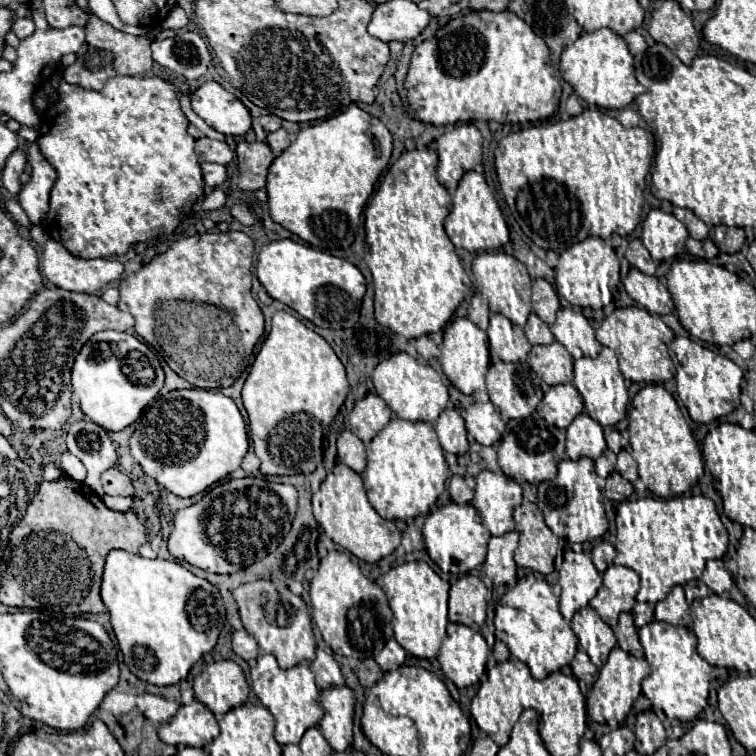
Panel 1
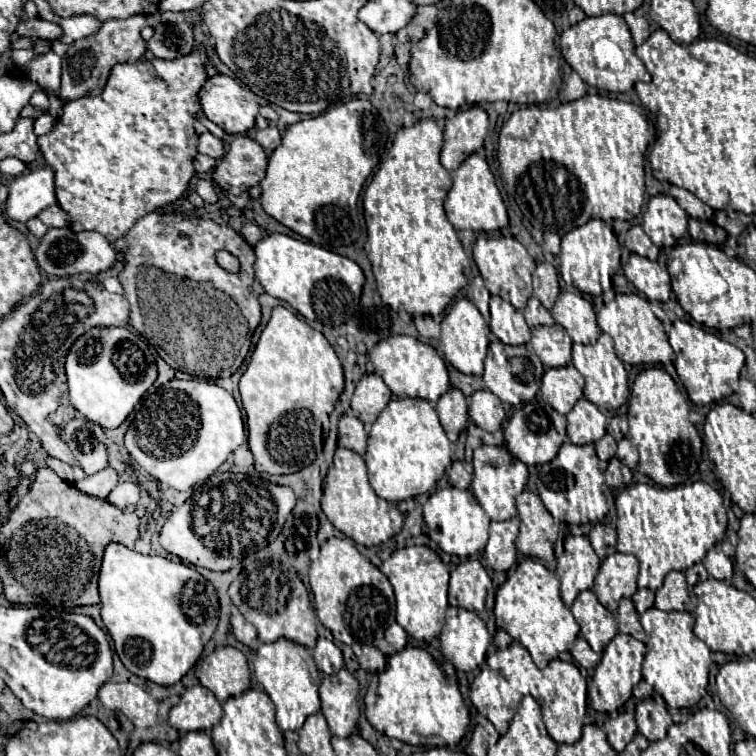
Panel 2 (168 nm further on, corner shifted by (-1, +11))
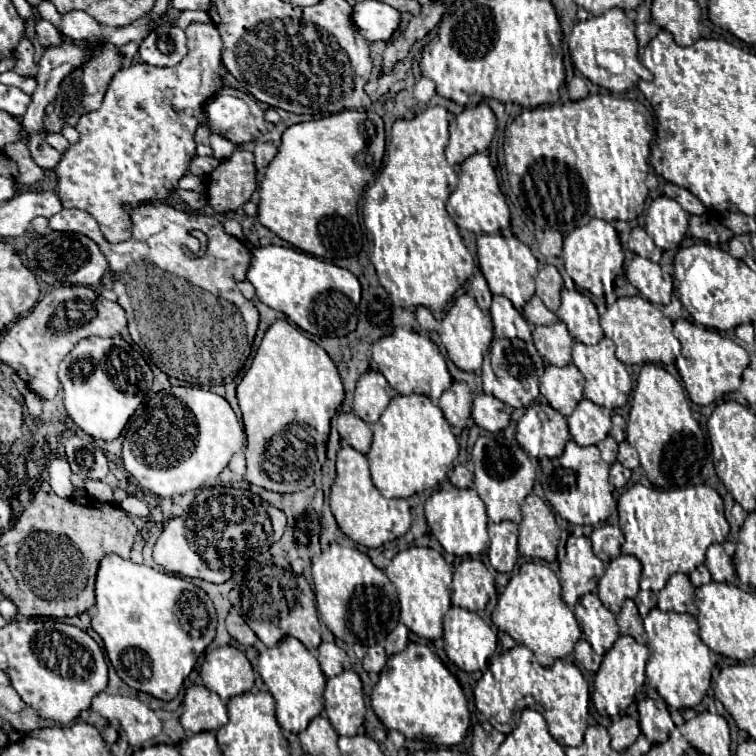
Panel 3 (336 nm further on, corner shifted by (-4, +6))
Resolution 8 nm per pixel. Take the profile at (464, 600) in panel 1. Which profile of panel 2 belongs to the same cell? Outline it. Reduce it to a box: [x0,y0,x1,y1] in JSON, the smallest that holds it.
[449,561,491,613]

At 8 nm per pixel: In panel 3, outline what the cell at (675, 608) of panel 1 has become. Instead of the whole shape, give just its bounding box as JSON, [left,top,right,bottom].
[658,572,698,616]

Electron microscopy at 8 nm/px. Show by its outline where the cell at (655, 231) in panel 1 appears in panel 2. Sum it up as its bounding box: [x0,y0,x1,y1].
[643,195,689,247]

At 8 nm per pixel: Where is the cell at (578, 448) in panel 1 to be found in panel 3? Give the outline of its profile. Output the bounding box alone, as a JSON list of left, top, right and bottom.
[568,398,610,446]

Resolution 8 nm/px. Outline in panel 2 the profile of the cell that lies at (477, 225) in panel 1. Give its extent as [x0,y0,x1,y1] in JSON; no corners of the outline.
[445,153,509,231]

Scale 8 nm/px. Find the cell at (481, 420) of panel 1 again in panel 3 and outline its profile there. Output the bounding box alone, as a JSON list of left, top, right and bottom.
[472,394,510,432]

